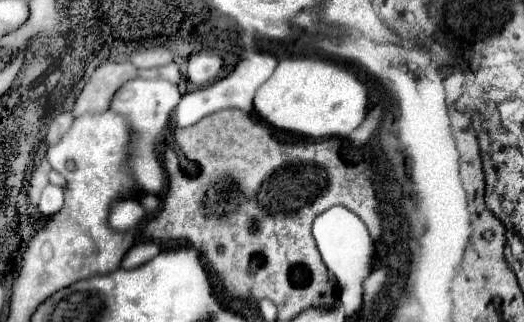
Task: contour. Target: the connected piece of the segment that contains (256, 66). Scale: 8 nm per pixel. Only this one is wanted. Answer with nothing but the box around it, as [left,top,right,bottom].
[175,52,277,128]

